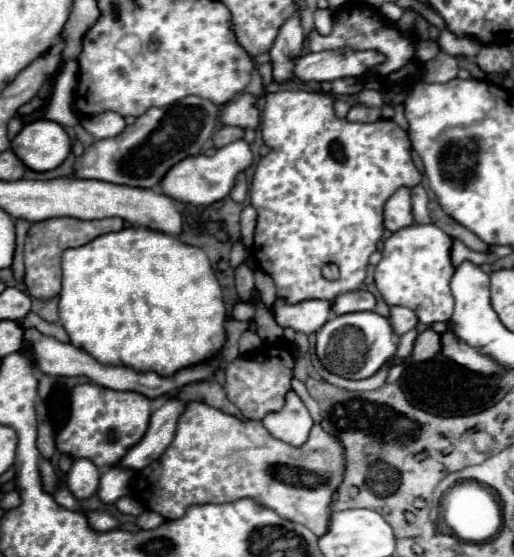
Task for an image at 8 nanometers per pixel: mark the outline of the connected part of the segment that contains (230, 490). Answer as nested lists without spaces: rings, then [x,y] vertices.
[[[188,402],[172,444],[156,462],[136,474],[134,496],[166,520],[182,518],[194,504],[252,498],[276,510],[280,518],[302,524],[322,536],[330,516],[330,502],[344,480],[346,464],[346,448],[320,424],[312,426],[302,446],[292,446],[272,438],[258,420],[242,422],[204,402]]]

